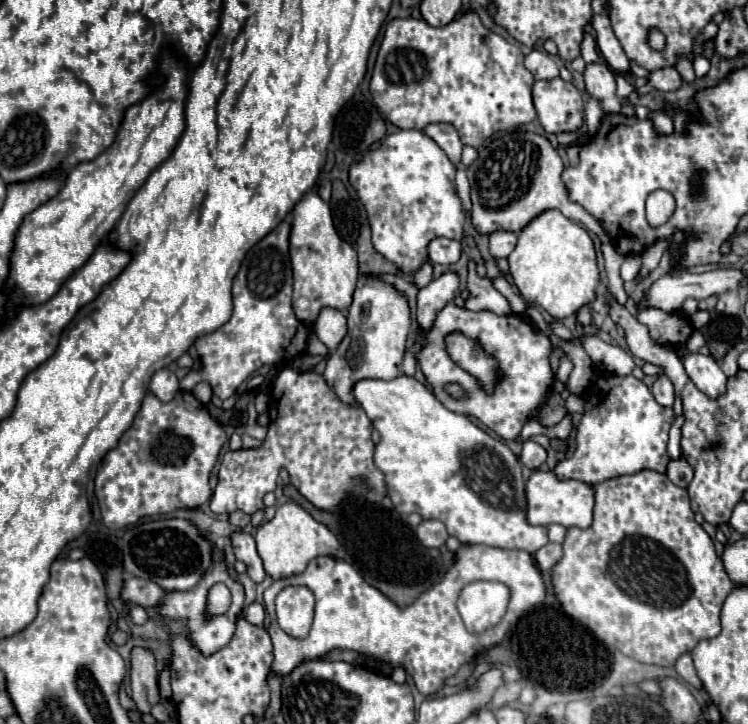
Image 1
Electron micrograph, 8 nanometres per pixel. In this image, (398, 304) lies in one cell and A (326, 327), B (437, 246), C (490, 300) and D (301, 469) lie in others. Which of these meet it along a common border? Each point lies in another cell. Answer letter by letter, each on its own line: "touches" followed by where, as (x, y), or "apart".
A: touches (345, 333)
B: apart
C: apart
D: touches (336, 392)

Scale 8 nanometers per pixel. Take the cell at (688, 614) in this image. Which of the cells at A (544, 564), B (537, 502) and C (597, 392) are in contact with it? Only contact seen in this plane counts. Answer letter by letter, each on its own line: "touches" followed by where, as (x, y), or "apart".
A: touches (558, 560)
B: touches (592, 512)
C: touches (629, 474)

